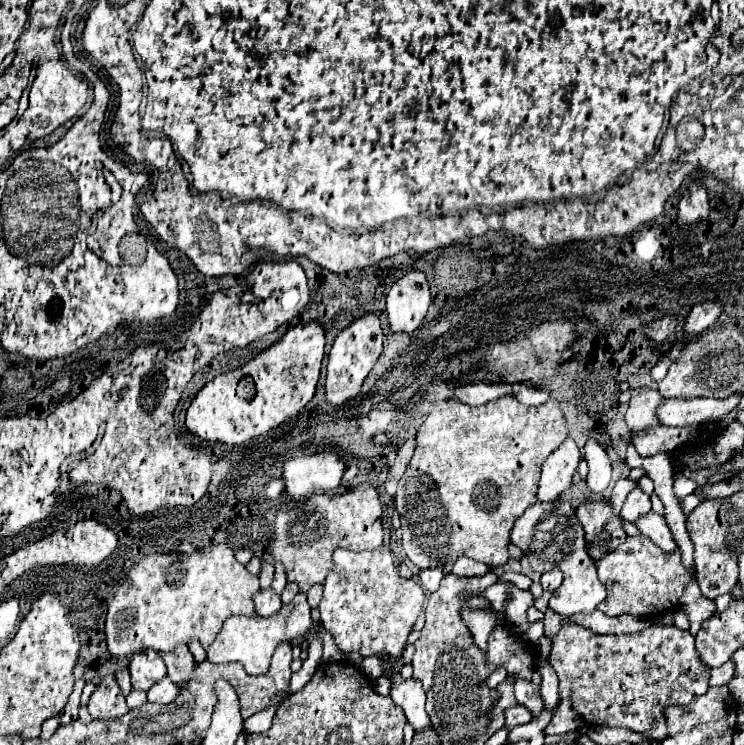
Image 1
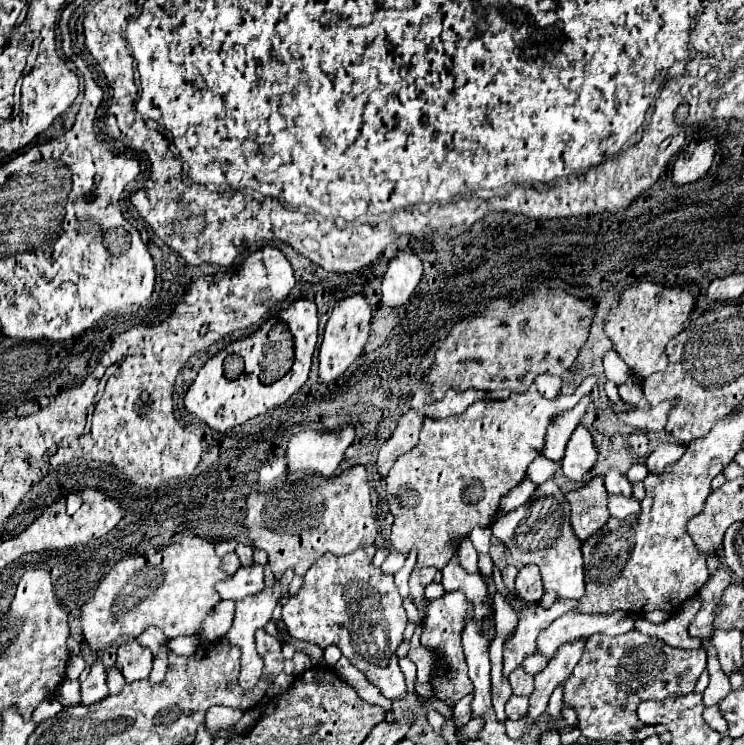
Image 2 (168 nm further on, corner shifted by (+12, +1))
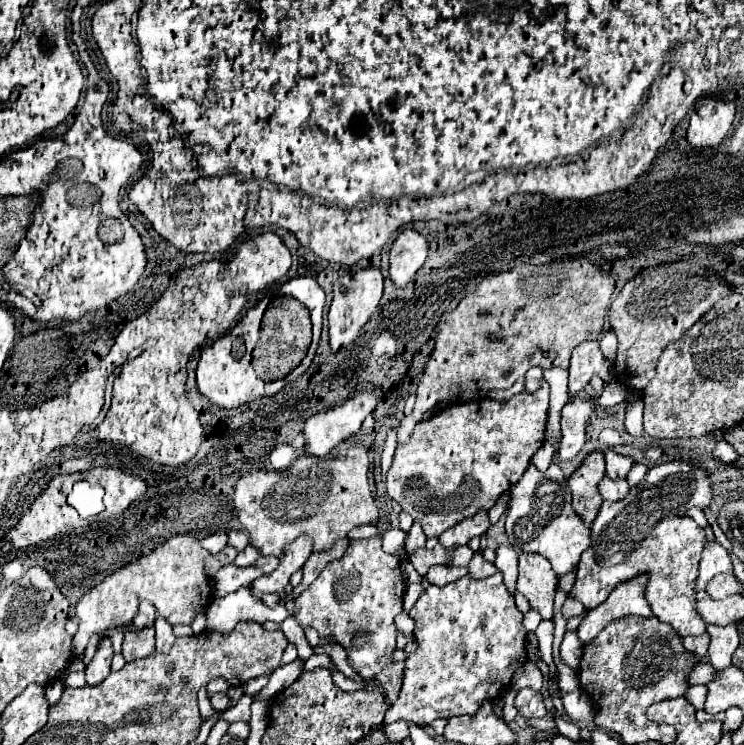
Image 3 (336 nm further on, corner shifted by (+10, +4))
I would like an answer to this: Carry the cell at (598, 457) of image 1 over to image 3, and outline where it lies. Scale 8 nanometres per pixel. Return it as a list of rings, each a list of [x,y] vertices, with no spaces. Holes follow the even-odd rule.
[[[574,398],[562,410],[562,446],[558,450],[560,460],[572,460],[586,442],[586,422],[592,402],[582,402],[584,398]]]

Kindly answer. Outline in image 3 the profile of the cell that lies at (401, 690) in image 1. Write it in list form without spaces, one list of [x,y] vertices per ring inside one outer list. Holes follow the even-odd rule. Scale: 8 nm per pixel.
[[[382,538],[368,540],[350,540],[342,558],[326,564],[326,568],[318,574],[318,578],[298,594],[294,600],[294,618],[298,624],[306,628],[314,628],[320,636],[332,636],[338,644],[344,646],[348,654],[350,666],[360,672],[364,678],[376,678],[378,672],[394,666],[394,650],[396,650],[396,626],[394,618],[402,612],[402,596],[406,584],[402,580],[398,558],[386,554],[382,550]]]

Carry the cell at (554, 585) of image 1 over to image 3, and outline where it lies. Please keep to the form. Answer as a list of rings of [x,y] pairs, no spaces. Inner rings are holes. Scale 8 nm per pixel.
[[[520,554],[518,568],[520,574],[518,574],[516,590],[528,598],[530,606],[544,620],[550,620],[556,582],[558,582],[550,562],[540,554]]]

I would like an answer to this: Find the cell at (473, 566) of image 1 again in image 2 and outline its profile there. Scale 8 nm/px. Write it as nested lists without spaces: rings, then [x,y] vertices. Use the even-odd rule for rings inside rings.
[[[464,539],[458,547],[460,551],[460,565],[468,571],[468,573],[476,573],[478,571],[478,553],[474,549],[474,545],[470,543],[470,539]]]

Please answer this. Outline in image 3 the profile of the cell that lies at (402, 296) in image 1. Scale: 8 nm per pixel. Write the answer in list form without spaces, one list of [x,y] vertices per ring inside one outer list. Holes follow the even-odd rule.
[[[404,230],[390,248],[390,280],[398,288],[406,288],[426,262],[426,238],[414,230]]]

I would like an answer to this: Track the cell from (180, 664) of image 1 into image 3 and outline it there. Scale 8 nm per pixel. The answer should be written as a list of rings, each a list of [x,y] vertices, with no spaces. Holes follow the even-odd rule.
[[[142,600],[138,612],[132,622],[136,628],[153,627],[155,623],[156,608],[149,602]]]

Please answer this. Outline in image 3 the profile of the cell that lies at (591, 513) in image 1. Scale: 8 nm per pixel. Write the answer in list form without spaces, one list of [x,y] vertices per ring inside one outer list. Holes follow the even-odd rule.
[[[600,450],[592,452],[584,464],[568,478],[568,486],[572,490],[572,508],[574,512],[586,520],[590,526],[598,508],[602,506],[602,496],[598,496],[598,482],[604,476],[604,454]]]

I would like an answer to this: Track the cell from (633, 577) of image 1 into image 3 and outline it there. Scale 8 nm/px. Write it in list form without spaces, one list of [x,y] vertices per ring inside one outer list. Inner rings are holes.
[[[666,462],[666,464],[656,464],[648,470],[644,480],[630,490],[630,494],[624,500],[618,502],[604,502],[594,524],[592,524],[592,534],[590,534],[590,548],[582,554],[580,566],[576,572],[576,582],[572,586],[570,596],[580,600],[588,610],[598,606],[600,602],[606,600],[608,592],[612,592],[618,584],[624,584],[636,576],[646,574],[646,590],[644,596],[654,612],[654,616],[666,624],[670,624],[680,636],[700,636],[706,630],[706,624],[700,620],[700,616],[694,610],[694,580],[698,574],[698,562],[702,548],[706,544],[704,530],[690,520],[686,514],[688,508],[710,508],[712,504],[712,478],[710,474],[690,462]]]

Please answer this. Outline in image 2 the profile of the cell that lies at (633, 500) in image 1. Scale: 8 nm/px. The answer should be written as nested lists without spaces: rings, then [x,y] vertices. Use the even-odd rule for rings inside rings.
[[[610,469],[604,477],[606,489],[610,495],[630,495],[632,493],[632,483],[628,481],[628,477],[624,473],[620,473],[618,469]]]

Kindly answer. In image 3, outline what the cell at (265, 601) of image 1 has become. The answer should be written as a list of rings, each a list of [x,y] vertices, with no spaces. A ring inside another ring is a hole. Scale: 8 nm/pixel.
[[[228,564],[216,572],[212,578],[212,592],[214,596],[226,596],[230,592],[236,592],[242,586],[250,586],[258,576],[262,576],[262,568],[258,566],[244,566],[238,568],[234,564]]]

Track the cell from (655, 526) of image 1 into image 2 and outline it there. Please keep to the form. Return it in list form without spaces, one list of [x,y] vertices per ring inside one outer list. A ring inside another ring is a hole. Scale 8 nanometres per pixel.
[[[610,495],[608,497],[608,511],[610,511],[610,515],[614,515],[618,519],[624,519],[624,517],[634,515],[636,511],[640,511],[640,503],[634,495],[630,495],[630,497]]]

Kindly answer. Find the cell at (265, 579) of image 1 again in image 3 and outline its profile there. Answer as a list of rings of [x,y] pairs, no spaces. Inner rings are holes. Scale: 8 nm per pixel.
[[[232,530],[232,532],[228,532],[228,544],[230,546],[234,546],[238,552],[240,550],[244,550],[246,546],[248,546],[248,536],[246,536],[246,532],[242,532],[242,530]]]

